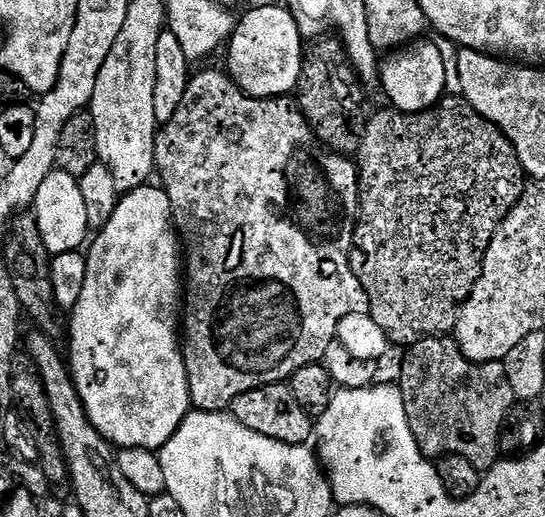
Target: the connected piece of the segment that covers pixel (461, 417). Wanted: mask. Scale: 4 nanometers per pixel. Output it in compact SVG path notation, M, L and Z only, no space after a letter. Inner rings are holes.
M448 335L422 337L413 345L416 346L404 357L398 388L404 400L408 426L421 453L429 459L461 457L469 461L475 469L491 470L502 457L500 432L504 420L517 404L514 391L510 387L510 379L506 379L506 367L503 361L471 361Z

